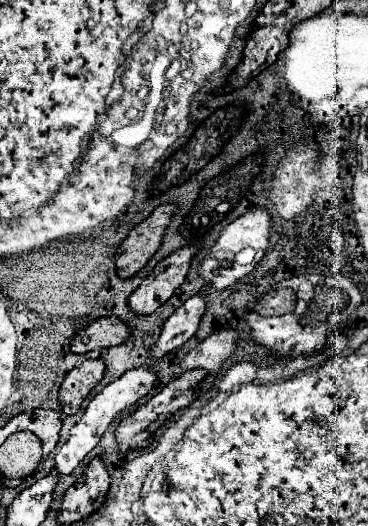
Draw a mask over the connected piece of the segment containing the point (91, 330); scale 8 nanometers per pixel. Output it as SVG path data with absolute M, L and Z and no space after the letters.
M105 316L79 330L71 340L71 352L85 354L97 348L109 348L123 344L131 336L131 328L117 316Z

